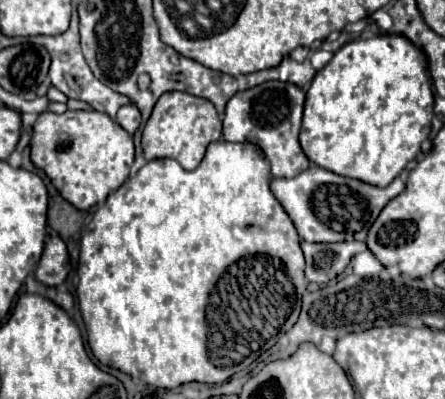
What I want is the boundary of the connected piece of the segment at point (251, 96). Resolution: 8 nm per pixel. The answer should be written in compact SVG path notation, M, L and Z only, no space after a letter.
M263 82L255 88L237 92L225 108L223 138L227 142L253 142L271 162L271 178L293 178L309 168L309 160L299 146L305 92L291 82Z

